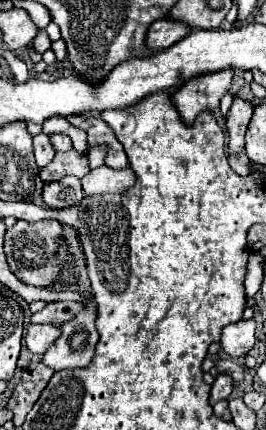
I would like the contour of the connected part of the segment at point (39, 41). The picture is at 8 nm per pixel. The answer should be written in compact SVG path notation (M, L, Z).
M42 29L42 31L38 31L38 35L34 37L34 43L30 45L34 51L38 51L38 53L44 53L44 51L48 51L50 49L50 45L52 45L52 41L48 39L48 35L46 35L46 31Z

